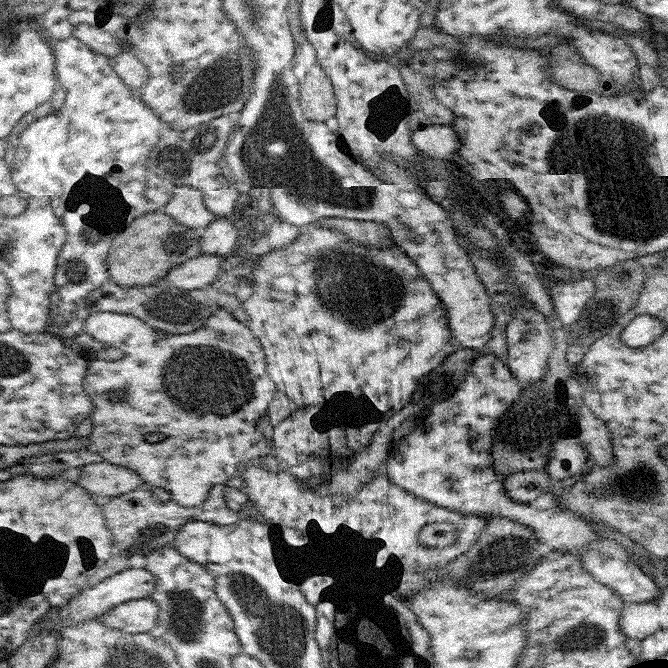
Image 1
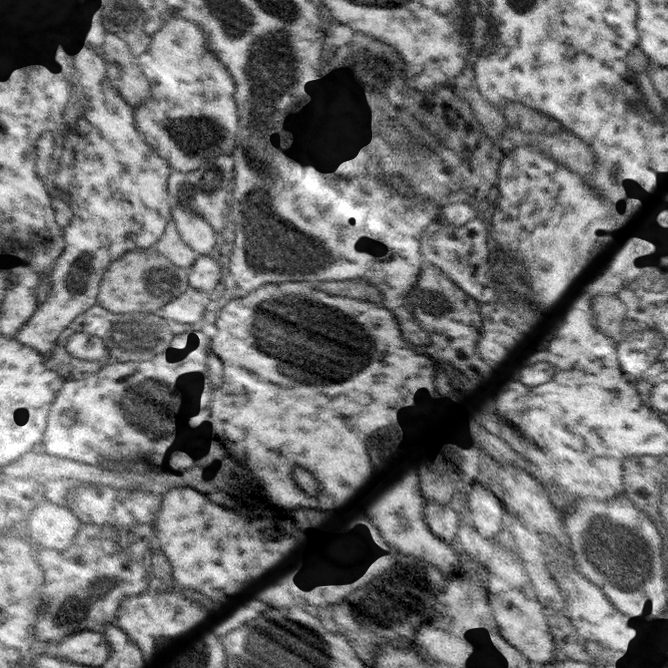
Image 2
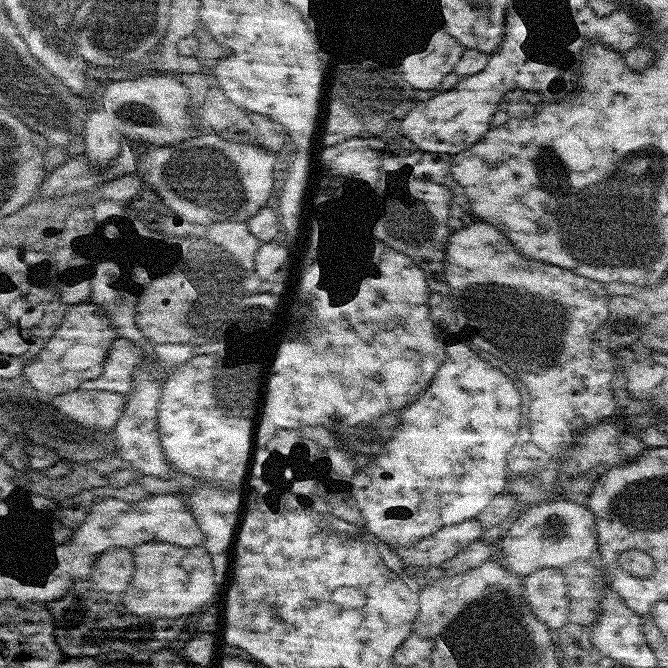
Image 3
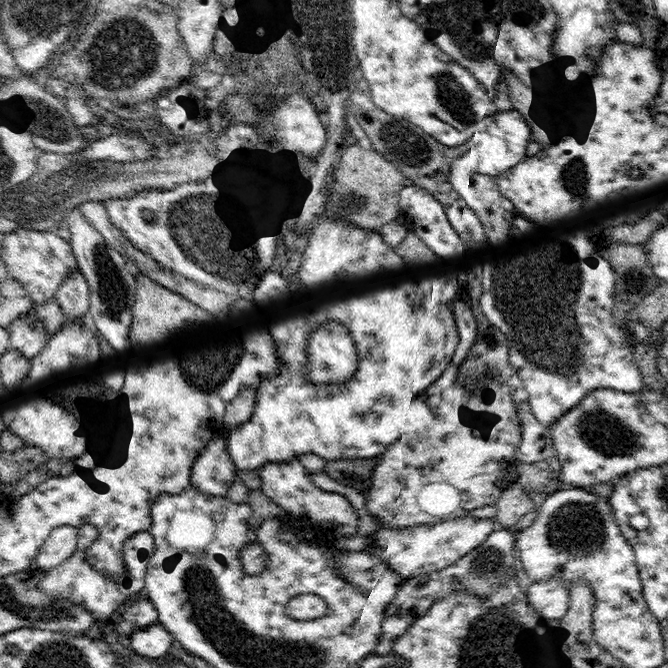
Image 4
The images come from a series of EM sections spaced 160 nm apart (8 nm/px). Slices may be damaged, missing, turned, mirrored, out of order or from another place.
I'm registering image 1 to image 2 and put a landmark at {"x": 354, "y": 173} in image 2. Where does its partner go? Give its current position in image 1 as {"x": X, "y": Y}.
{"x": 329, "y": 111}

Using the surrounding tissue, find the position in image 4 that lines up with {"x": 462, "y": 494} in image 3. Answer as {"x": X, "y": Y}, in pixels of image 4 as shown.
{"x": 476, "y": 492}

